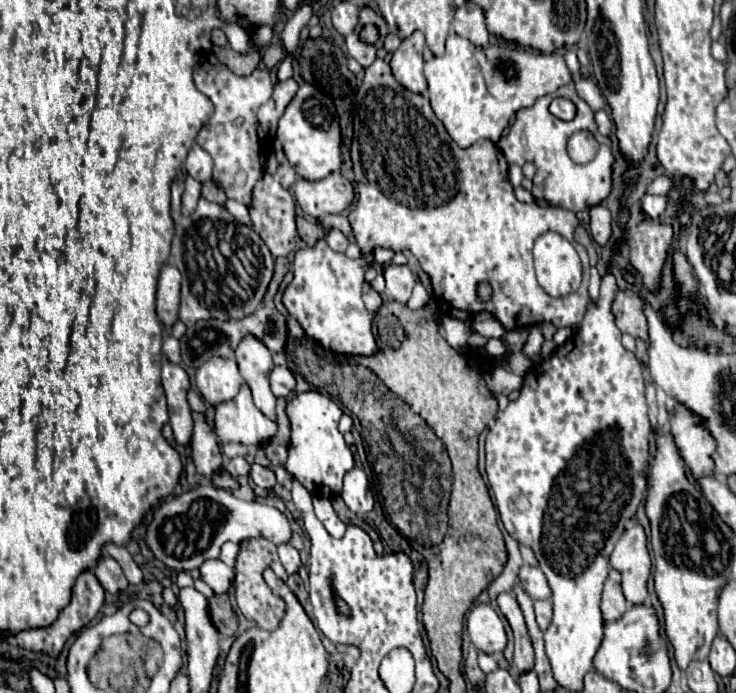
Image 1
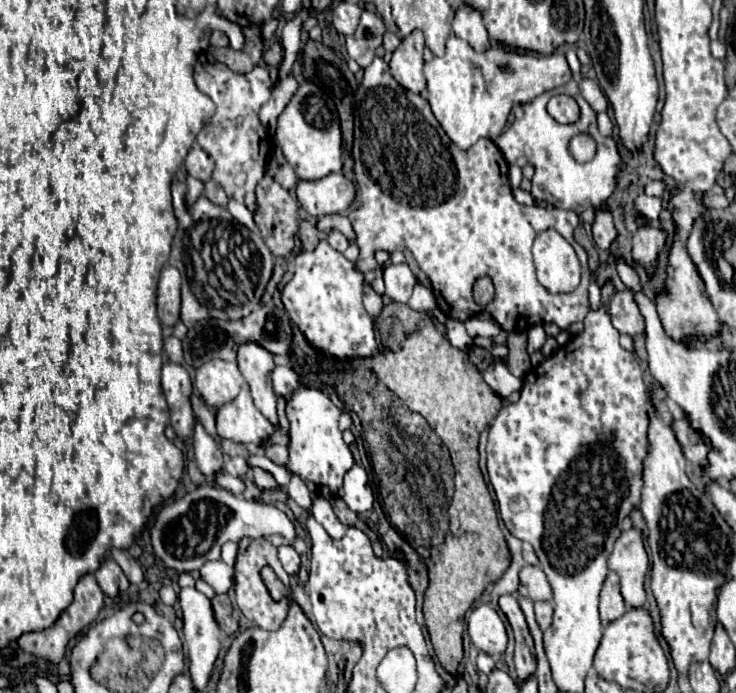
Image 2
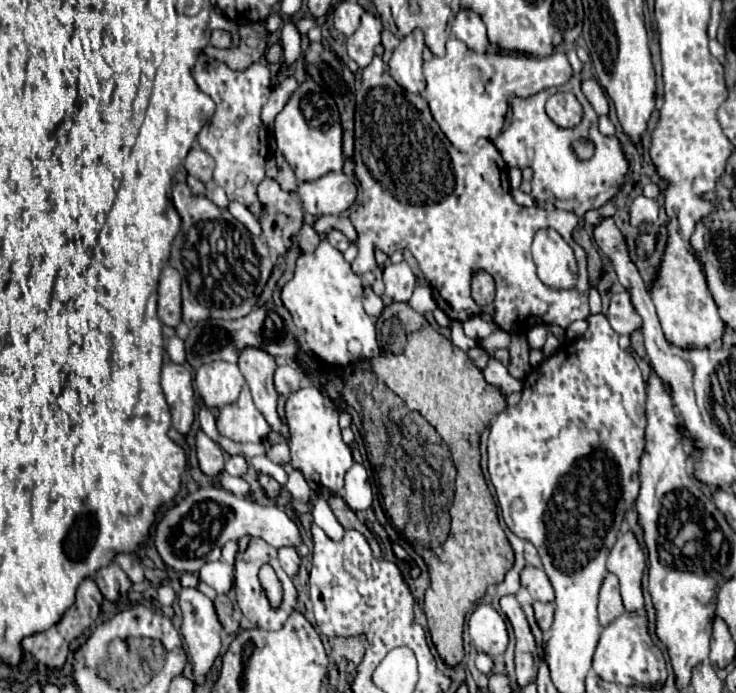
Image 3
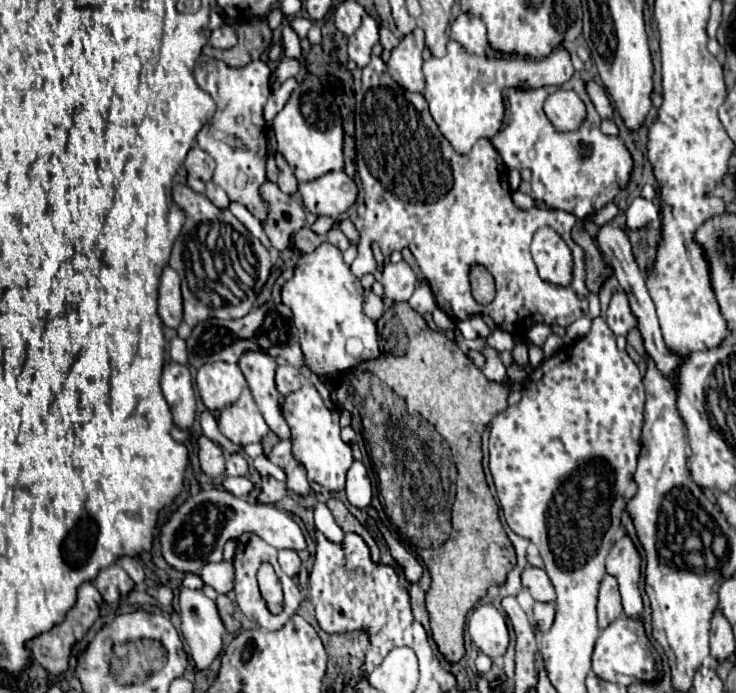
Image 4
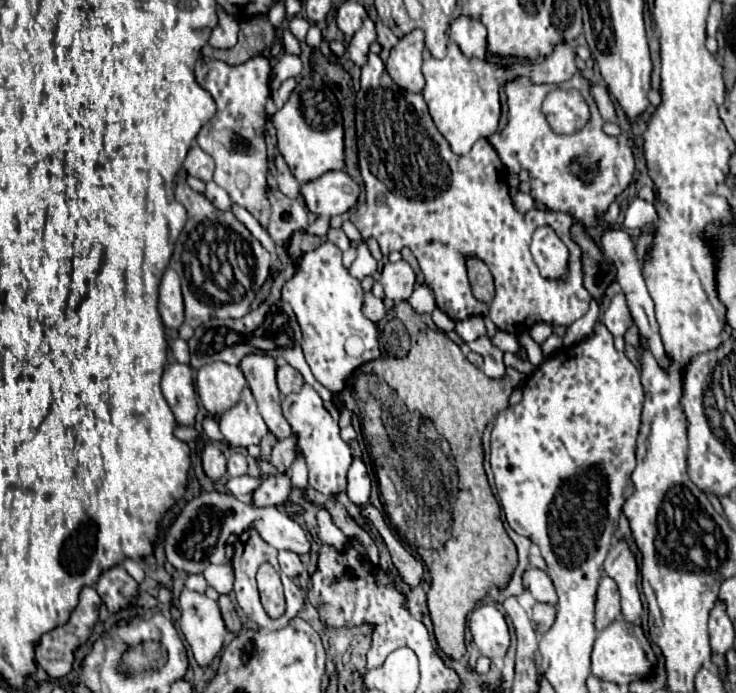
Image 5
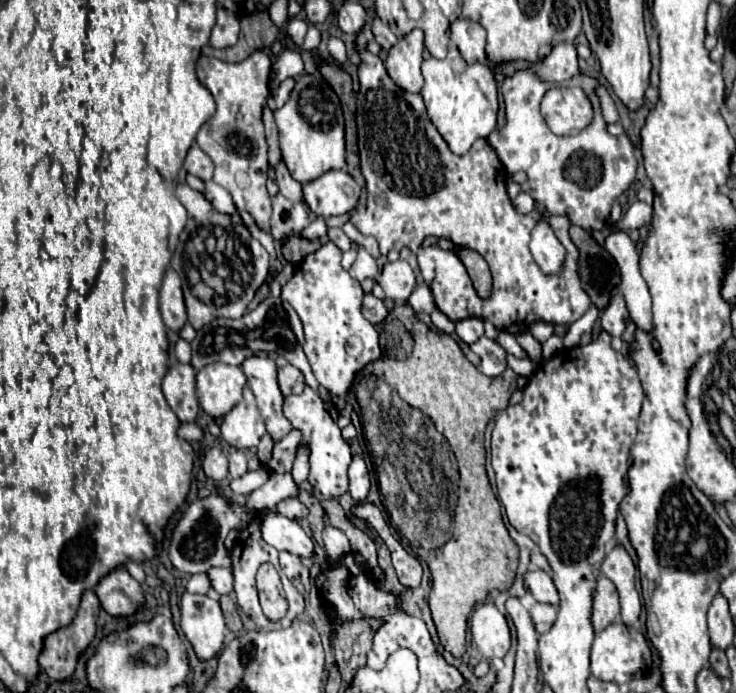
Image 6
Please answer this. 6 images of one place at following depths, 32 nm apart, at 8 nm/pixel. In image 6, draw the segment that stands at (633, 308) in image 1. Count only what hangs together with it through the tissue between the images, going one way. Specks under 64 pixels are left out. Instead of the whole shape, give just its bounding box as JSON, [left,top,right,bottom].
[598,294,628,336]

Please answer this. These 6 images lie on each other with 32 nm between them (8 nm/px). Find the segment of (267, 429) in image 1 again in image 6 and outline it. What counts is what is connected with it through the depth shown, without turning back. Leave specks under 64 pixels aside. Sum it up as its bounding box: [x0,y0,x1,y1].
[222,388,266,448]

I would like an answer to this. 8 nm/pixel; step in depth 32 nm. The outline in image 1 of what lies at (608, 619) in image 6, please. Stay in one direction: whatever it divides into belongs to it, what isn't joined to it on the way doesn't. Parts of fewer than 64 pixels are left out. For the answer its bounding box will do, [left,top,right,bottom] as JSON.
[600,570,628,624]

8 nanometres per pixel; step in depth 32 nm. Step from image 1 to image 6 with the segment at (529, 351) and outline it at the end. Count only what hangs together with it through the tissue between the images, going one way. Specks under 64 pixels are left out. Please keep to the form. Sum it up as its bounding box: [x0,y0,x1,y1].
[530,322,554,342]

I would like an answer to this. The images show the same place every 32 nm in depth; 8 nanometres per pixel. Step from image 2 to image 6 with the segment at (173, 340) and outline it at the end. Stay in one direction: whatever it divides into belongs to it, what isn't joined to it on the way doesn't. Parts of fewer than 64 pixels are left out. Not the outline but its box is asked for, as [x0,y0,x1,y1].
[174,338,192,364]

